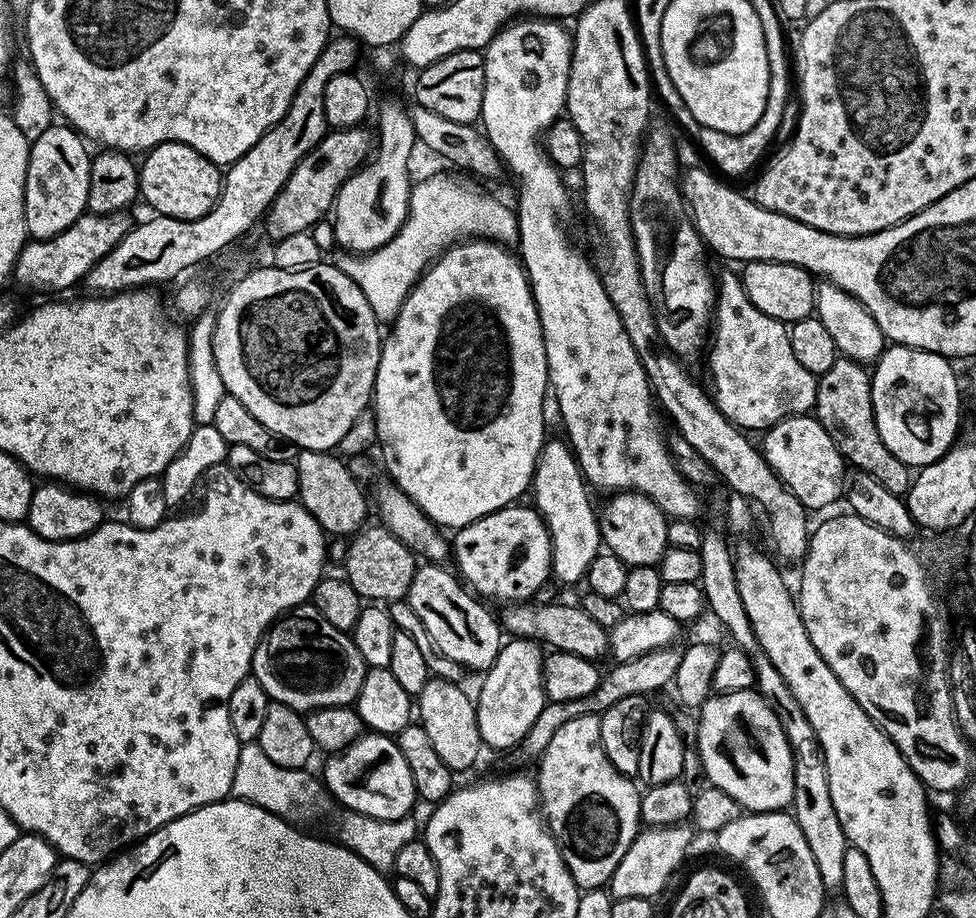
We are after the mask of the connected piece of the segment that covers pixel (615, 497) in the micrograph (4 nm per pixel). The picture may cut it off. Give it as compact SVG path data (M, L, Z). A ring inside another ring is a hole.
M617 492L607 499L604 509L601 507L598 512L603 547L628 565L629 569L659 565L669 549L669 517L649 496L643 496L641 492Z

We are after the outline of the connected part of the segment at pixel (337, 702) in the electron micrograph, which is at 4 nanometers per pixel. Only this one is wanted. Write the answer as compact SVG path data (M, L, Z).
M301 606L267 629L252 655L251 675L266 690L269 701L307 714L317 708L352 706L362 690L366 665L351 635L326 622L318 609Z

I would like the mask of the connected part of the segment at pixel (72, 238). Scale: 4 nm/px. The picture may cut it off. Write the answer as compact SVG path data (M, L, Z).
M129 211L97 215L86 212L74 225L52 239L32 240L25 243L13 268L12 280L24 288L50 290L58 294L74 284L79 285L98 261L106 256L134 226Z

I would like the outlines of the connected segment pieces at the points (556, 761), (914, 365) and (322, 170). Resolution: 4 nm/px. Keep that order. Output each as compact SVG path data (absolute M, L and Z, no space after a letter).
M582 714L578 718L570 718L570 722L562 722L562 726L558 726L554 733L554 738L550 738L550 746L546 746L538 767L540 769L534 772L534 779L536 790L540 793L540 807L548 830L562 854L562 862L566 862L566 870L570 870L574 882L581 890L604 888L614 870L618 870L622 854L630 850L630 842L634 842L636 833L641 831L642 821L641 789L635 779L622 775L614 762L606 758L606 750L602 746L600 716Z
M888 346L871 369L872 405L878 434L882 434L886 450L890 450L890 454L894 454L894 458L908 465L909 469L919 470L927 464L941 460L948 449L957 443L956 431L960 428L960 384L956 381L956 372L952 369L952 364L953 361L949 357L939 356L937 352Z
M357 126L329 131L301 158L296 169L290 174L290 178L284 183L283 190L274 198L271 208L266 213L266 225L268 224L268 232L272 235L273 241L281 240L290 234L309 231L312 225L325 219L333 211L340 185L345 184L348 177L373 155L374 136L373 133L371 136L366 129L367 127Z

